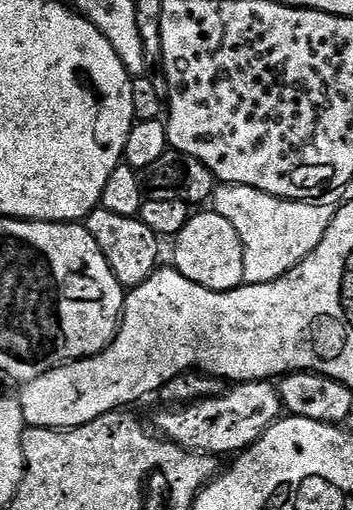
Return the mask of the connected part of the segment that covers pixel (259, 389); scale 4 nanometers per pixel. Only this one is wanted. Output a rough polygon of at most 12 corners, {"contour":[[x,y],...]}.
{"contour":[[273,382],[162,409],[171,443],[234,457],[283,415]]}

